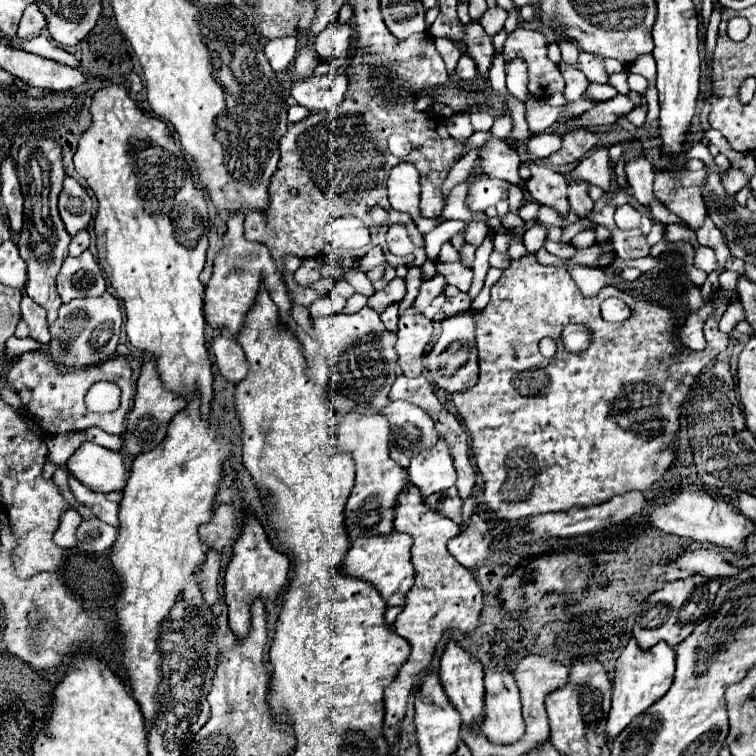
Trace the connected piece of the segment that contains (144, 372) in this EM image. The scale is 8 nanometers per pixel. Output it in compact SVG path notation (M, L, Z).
M149 360L141 366L141 376L137 380L137 394L135 394L135 402L133 402L133 410L129 412L127 418L127 430L123 434L123 444L127 448L127 452L131 456L139 456L141 452L149 452L153 450L157 444L161 444L165 440L165 432L167 426L171 422L171 418L183 410L187 406L187 400L181 396L171 394L169 390L165 390L165 386L159 380L159 374L155 370L155 362Z

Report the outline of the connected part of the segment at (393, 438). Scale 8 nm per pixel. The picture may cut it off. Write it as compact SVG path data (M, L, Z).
M391 402L381 414L391 426L389 456L403 468L409 466L411 456L433 446L433 442L439 438L431 416L409 402Z

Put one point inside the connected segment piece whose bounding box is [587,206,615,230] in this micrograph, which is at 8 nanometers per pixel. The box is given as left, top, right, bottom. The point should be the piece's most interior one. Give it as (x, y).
(605, 217)

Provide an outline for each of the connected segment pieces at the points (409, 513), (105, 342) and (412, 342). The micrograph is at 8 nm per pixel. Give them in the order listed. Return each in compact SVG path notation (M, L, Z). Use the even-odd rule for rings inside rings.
M409 484L397 500L395 506L395 530L405 532L413 536L413 548L411 548L411 560L417 570L417 580L413 584L413 590L409 590L409 596L405 596L405 606L403 612L395 620L395 632L403 636L409 646L411 654L405 660L403 668L395 676L393 684L385 688L385 734L389 744L395 742L397 730L403 722L407 707L407 698L411 693L412 682L415 676L419 676L433 658L435 646L443 632L447 630L459 630L463 634L471 632L479 624L479 614L483 608L483 594L479 584L475 582L475 576L471 570L461 566L447 550L447 540L459 534L459 526L437 514L433 508L425 504L425 500L419 494L419 488Z
M105 292L99 298L81 298L59 308L57 320L49 326L51 342L49 342L49 356L57 360L57 364L67 368L83 368L99 364L101 360L111 358L119 344L121 332L121 310L115 296Z
M399 318L399 332L395 350L399 352L399 366L405 376L419 376L425 370L425 348L431 340L433 328L407 328Z

